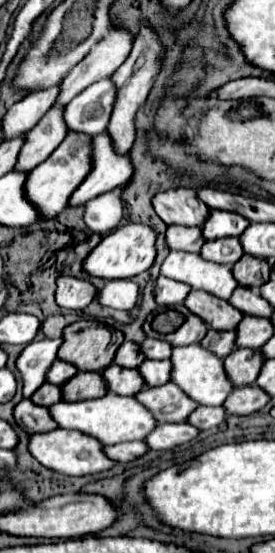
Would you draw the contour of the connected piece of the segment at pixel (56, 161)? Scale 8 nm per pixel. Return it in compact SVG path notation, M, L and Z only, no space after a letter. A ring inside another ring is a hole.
M69 132L65 136L65 140L55 148L55 152L41 162L35 170L29 172L27 184L25 184L25 192L27 198L31 198L31 202L39 208L39 212L43 214L43 218L55 218L69 202L71 194L79 188L79 182L83 182L83 178L87 178L87 174L93 168L93 144L91 144L91 136L89 134L77 134L77 132Z

